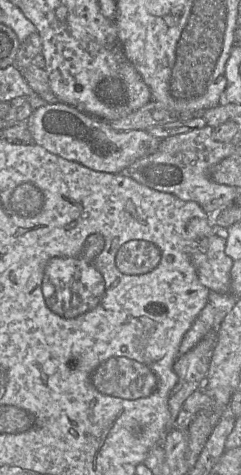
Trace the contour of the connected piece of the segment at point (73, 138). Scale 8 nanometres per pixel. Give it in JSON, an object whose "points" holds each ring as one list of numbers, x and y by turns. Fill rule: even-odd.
{"points":[[59,101,34,109,27,123,33,144,91,170,113,174,120,174,136,160,155,153,161,142,145,130,114,130,107,121]]}

